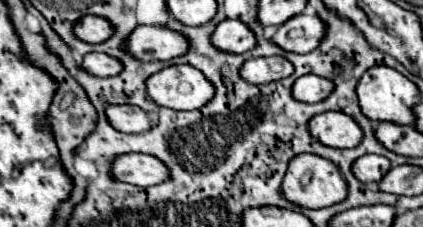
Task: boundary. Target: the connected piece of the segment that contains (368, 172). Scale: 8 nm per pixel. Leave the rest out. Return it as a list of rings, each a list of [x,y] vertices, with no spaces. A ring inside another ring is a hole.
[[[364,155],[358,161],[354,161],[352,171],[354,175],[364,181],[364,183],[372,183],[372,181],[380,181],[380,177],[384,177],[384,173],[388,173],[390,169],[390,161],[386,157],[380,155]]]

